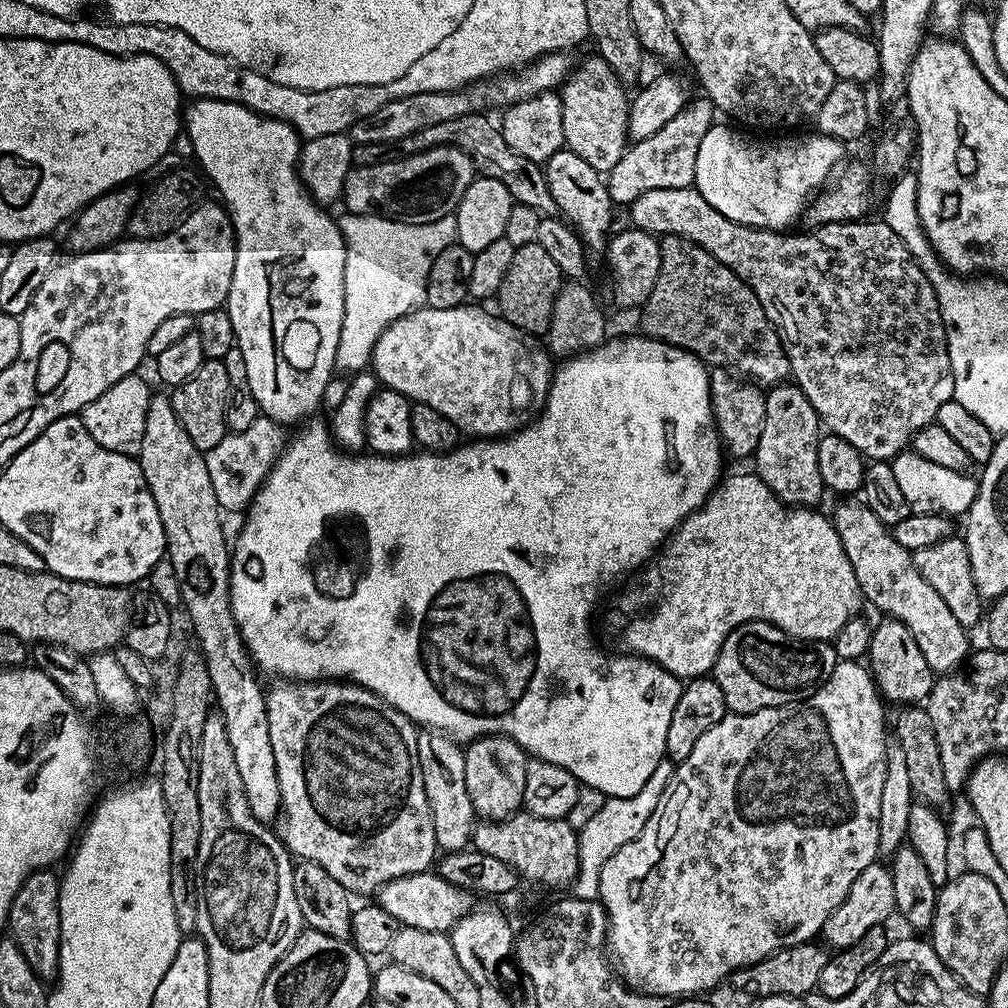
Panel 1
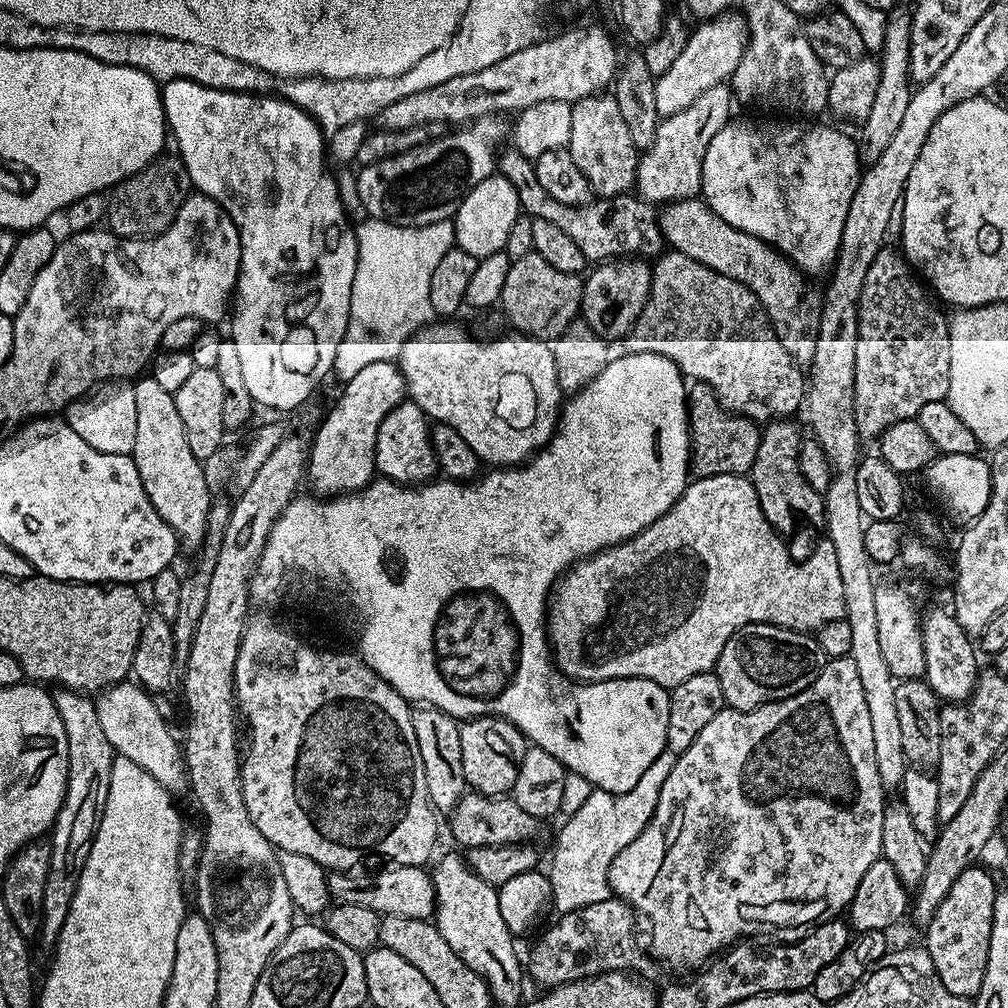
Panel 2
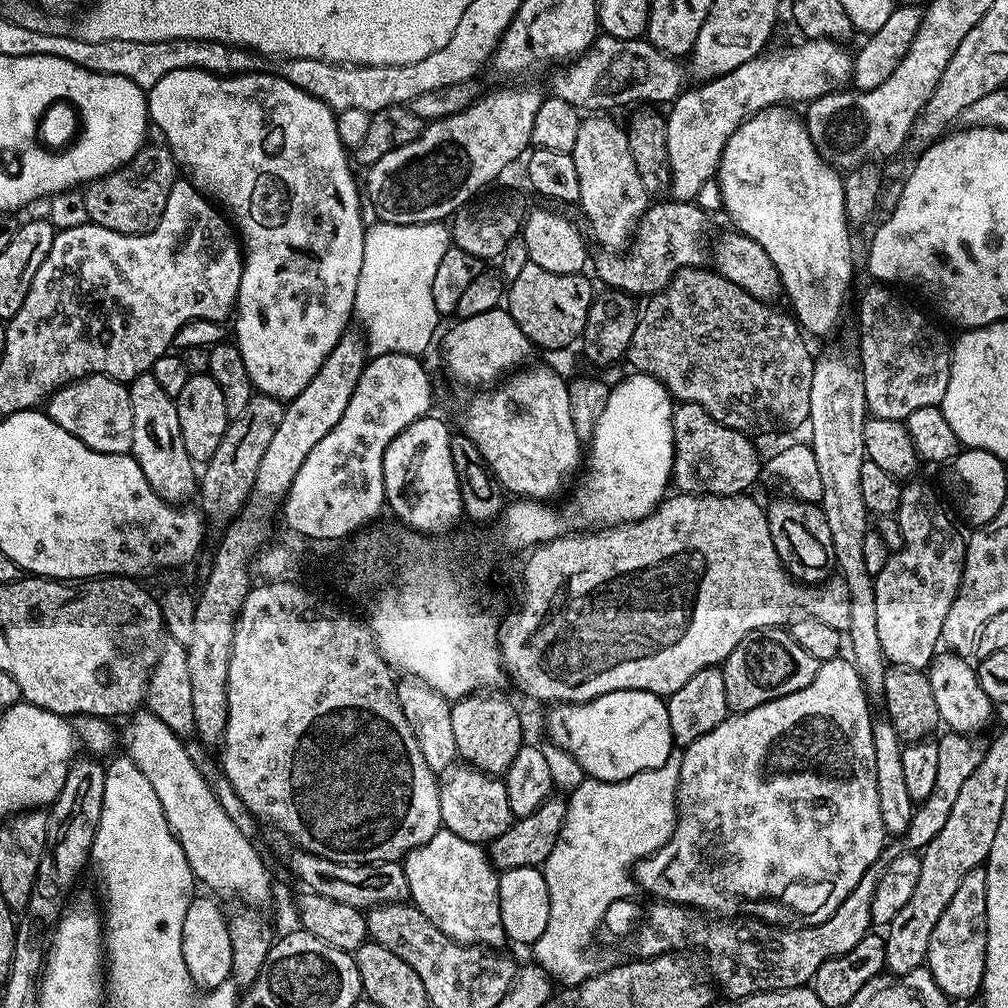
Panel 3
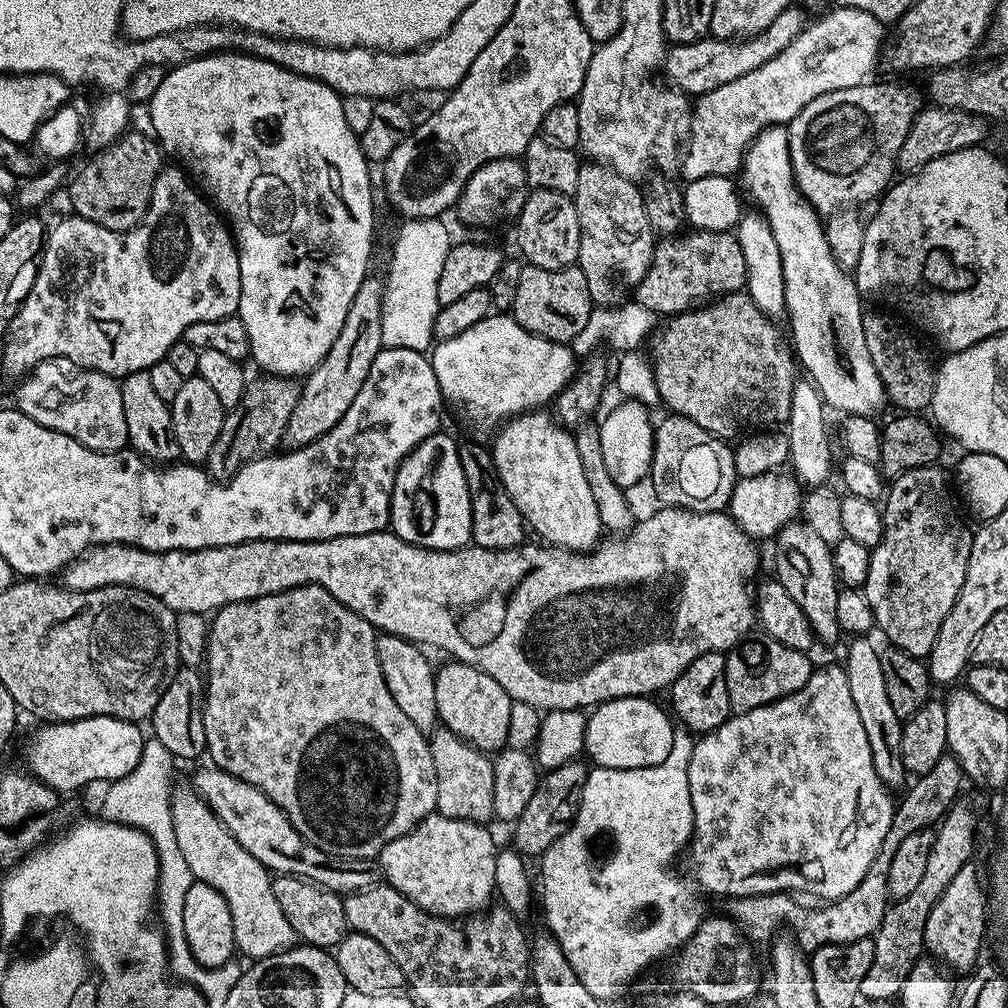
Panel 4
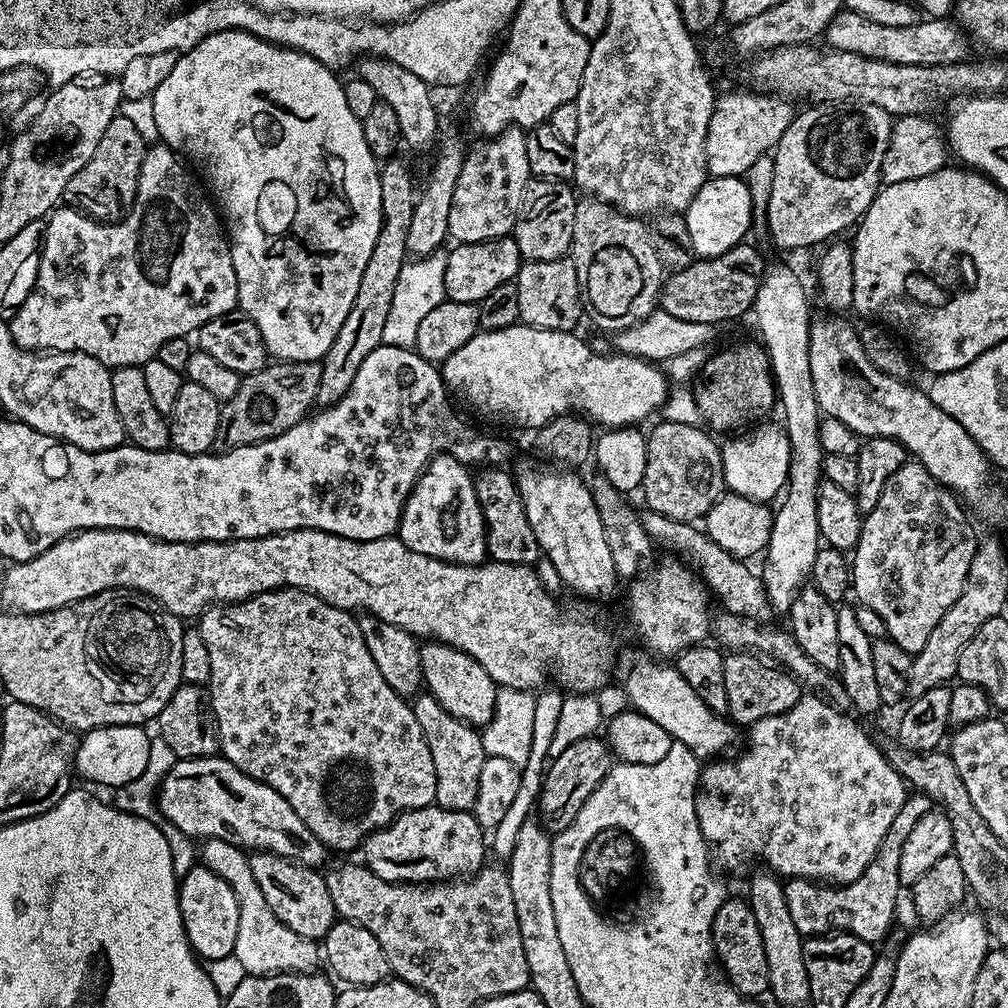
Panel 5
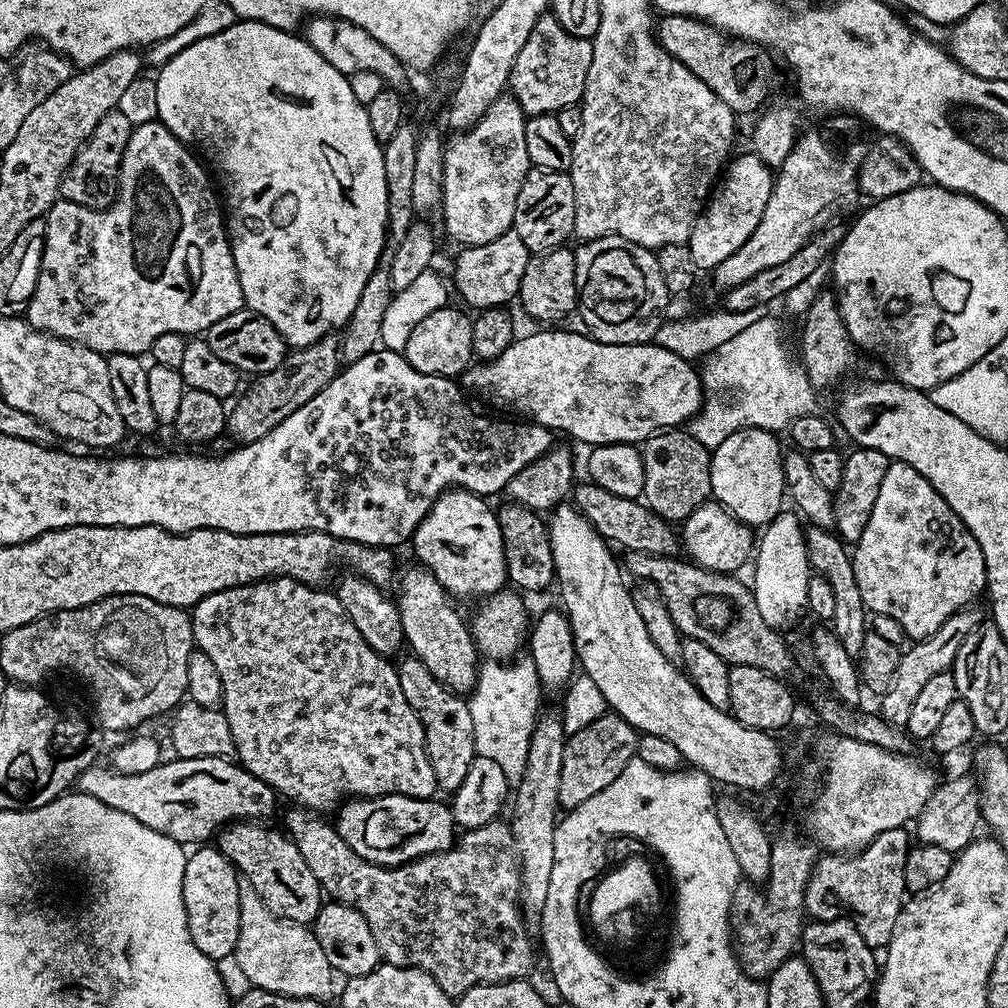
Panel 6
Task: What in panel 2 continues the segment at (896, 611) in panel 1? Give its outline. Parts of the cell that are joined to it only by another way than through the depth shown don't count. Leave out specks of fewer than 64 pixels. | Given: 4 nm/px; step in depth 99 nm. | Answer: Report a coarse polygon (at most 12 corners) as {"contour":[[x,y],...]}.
{"contour":[[947,607],[923,613],[923,679],[944,702],[976,689],[977,649]]}

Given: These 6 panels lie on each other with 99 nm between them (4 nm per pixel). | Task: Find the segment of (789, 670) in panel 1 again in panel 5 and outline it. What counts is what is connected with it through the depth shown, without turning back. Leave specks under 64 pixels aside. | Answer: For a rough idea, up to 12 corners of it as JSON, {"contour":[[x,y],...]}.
{"contour":[[729,651],[727,715],[737,726],[788,712],[802,685],[751,651]]}

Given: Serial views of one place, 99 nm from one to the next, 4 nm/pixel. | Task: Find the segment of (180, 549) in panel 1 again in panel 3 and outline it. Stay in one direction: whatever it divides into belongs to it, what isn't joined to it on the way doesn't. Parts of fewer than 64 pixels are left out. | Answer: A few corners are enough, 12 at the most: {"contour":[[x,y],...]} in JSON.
{"contour":[[149,370],[128,384],[131,455],[177,506],[197,495],[173,396]]}

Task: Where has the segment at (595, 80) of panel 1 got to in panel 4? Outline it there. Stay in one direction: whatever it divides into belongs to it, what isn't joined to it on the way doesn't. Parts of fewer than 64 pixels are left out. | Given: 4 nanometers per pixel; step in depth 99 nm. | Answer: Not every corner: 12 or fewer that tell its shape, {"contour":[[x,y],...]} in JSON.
{"contour":[[588,162],[574,193],[578,267],[617,307],[657,241],[641,185]]}

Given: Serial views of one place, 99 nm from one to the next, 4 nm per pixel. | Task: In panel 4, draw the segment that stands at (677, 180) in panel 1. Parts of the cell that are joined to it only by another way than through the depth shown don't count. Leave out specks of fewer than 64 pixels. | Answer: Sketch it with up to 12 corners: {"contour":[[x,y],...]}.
{"contour":[[836,6],[691,105],[685,181],[871,77],[885,23]]}

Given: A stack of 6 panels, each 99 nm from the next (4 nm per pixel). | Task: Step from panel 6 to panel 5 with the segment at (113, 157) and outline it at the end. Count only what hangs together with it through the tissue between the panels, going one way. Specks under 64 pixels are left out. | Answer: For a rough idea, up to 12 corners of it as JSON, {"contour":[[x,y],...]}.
{"contour":[[117,114],[62,200],[93,220],[123,220],[146,143]]}

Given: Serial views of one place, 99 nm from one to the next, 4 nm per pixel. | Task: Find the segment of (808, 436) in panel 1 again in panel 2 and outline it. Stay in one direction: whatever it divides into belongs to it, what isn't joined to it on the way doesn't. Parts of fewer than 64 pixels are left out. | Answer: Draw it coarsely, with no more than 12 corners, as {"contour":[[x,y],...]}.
{"contour":[[795,419],[761,431],[750,479],[781,536],[824,528]]}

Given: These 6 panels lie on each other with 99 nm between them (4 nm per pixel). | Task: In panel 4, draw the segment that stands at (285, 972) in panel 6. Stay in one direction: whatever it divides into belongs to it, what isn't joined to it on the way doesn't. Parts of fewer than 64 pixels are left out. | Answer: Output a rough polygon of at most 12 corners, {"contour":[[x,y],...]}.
{"contour":[[191,786],[172,789],[178,850],[214,886],[236,947],[297,943],[267,868]]}

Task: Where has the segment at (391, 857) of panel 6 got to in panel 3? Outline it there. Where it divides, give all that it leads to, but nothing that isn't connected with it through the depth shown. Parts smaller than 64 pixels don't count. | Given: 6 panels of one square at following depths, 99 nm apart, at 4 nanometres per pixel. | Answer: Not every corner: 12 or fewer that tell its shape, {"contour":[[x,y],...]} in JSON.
{"contour":[[443,830],[402,861],[442,934],[505,943],[485,845]]}

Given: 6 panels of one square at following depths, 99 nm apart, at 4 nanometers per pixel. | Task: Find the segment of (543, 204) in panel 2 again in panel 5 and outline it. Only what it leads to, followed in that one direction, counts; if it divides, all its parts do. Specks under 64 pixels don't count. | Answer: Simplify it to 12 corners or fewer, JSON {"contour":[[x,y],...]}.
{"contour":[[738,243],[663,281],[659,307],[713,326],[749,315],[766,263]]}

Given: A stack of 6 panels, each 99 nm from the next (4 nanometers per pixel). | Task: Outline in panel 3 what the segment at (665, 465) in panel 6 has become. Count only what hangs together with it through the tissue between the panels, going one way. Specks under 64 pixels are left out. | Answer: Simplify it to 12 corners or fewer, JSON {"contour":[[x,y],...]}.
{"contour":[[675,405],[681,493],[738,496],[761,479],[751,435]]}

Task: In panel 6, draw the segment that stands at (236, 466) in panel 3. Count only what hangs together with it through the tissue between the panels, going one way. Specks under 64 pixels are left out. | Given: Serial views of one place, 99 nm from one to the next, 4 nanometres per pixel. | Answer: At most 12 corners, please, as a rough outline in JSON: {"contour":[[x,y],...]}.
{"contour":[[340,336],[289,351],[226,412],[237,445],[258,442],[326,387]]}

